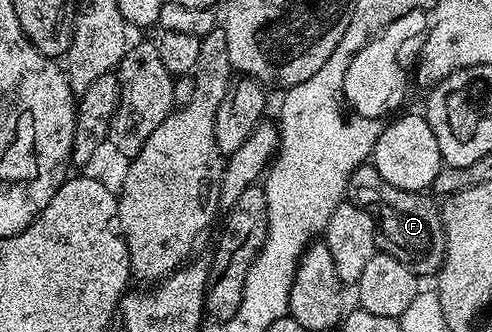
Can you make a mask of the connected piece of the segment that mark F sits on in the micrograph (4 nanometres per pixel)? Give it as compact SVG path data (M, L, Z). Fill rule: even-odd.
M374 164L358 165L347 180L346 200L365 210L377 223L377 241L382 252L393 255L420 279L434 278L447 254L447 240L440 206L426 192L405 191L385 183Z

